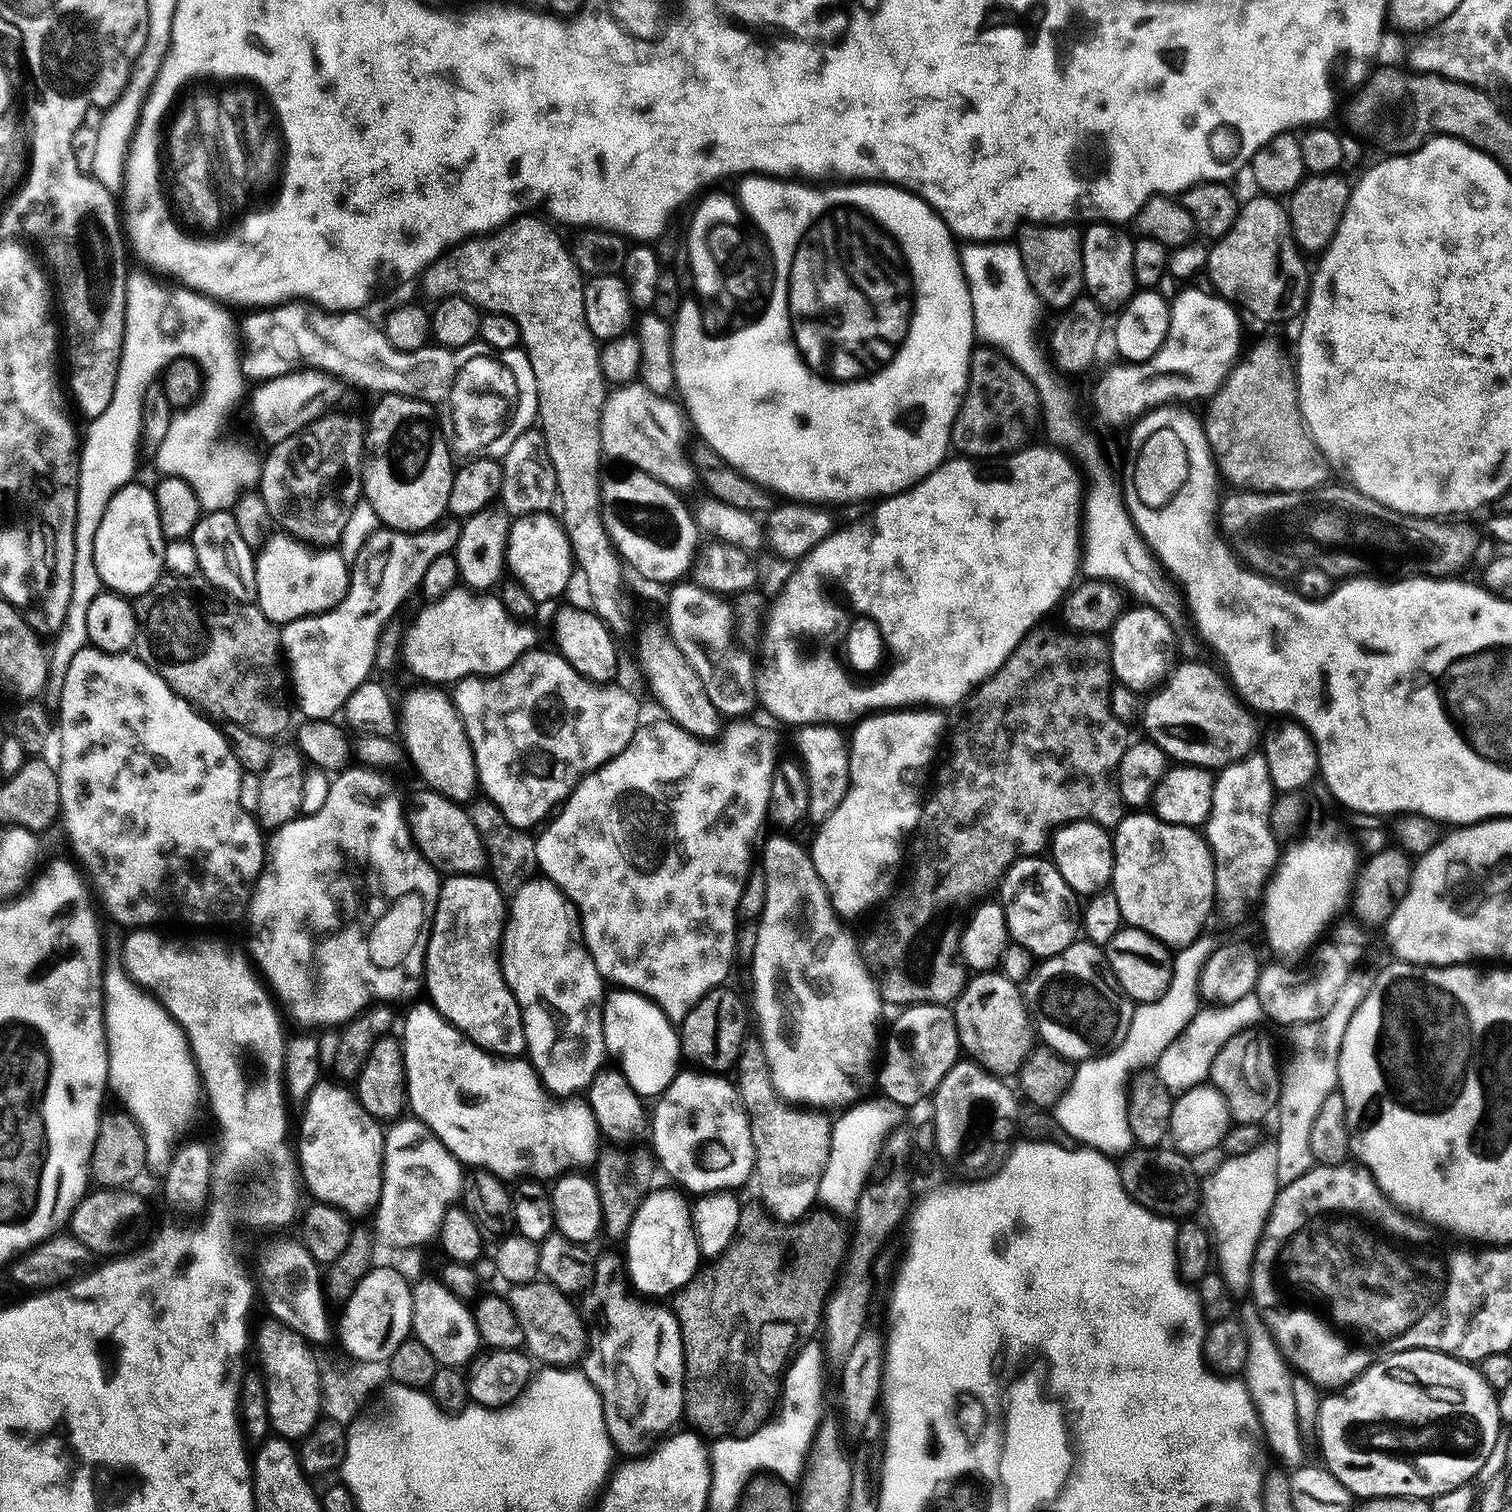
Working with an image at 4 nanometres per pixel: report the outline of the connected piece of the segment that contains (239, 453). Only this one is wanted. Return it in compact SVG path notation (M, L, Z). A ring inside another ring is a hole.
M139 270L129 271L128 281L126 282L126 318L124 319L124 349L120 355L120 365L118 366L118 378L116 379L116 385L114 386L114 398L110 398L110 406L106 406L106 410L102 410L102 414L98 414L98 418L88 420L86 426L88 426L88 433L83 433L82 447L79 449L80 454L80 481L78 482L78 506L76 509L80 512L80 552L84 552L84 560L88 560L88 544L94 544L94 534L98 534L98 522L102 522L102 514L106 514L106 506L110 502L110 498L114 498L114 494L118 494L118 490L122 490L122 486L133 483L134 477L132 476L136 472L136 454L141 453L142 445L140 443L140 427L142 426L142 402L144 401L144 395L148 389L148 385L153 383L163 373L164 367L172 360L177 360L179 356L186 356L189 360L196 361L203 369L204 374L204 389L201 390L200 396L189 408L179 409L173 415L170 422L170 430L166 430L166 438L162 438L162 446L156 451L154 457L154 463L161 469L159 470L166 476L177 476L186 481L194 490L194 494L198 494L198 502L201 509L204 512L222 512L225 510L235 509L237 503L239 503L241 496L245 493L253 491L260 483L260 465L261 461L256 460L256 456L247 448L244 444L231 444L228 440L219 440L219 436L224 432L224 423L228 420L228 415L236 408L236 403L243 398L244 392L240 389L240 384L236 379L241 379L242 376L242 348L238 343L238 324L232 321L232 316L225 305L210 299L209 296L201 296L199 292L192 291L191 288L185 288L183 286L171 286L167 288L164 283L159 279L156 279L153 275L147 274L145 271Z

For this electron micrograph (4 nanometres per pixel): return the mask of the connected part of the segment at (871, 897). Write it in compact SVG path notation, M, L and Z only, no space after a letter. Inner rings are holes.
M924 706L915 710L885 710L863 717L851 729L853 732L852 736L850 732L848 745L848 789L835 810L826 819L819 821L810 847L814 870L818 870L818 878L822 878L830 902L841 918L862 915L867 908L874 907L880 899L883 901L893 891L892 879L895 878L896 867L900 864L900 847L903 844L905 847L906 837L915 833L916 825L920 823L924 779L927 776L929 779L936 747L939 744L941 747L946 736L944 716L943 711L929 710Z

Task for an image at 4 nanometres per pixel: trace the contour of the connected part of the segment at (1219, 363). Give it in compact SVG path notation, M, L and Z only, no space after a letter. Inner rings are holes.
M1184 286L1176 297L1170 300L1170 326L1166 330L1166 338L1159 350L1148 360L1140 364L1116 362L1100 376L1096 384L1096 393L1092 400L1096 403L1096 412L1108 424L1131 425L1145 412L1171 402L1192 402L1188 400L1207 401L1224 383L1225 377L1241 355L1240 320L1237 309L1229 301L1215 291L1203 292L1200 288Z

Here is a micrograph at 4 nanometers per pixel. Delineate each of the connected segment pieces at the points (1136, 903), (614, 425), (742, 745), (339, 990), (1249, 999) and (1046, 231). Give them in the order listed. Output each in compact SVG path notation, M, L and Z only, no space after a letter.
M1148 810L1129 811L1114 829L1112 836L1114 870L1110 890L1118 898L1124 924L1137 928L1162 942L1169 950L1190 946L1205 931L1208 915L1216 904L1216 863L1212 847L1196 828L1159 820Z
M633 382L631 384L622 384L613 387L611 391L605 395L604 405L602 406L602 414L600 415L600 446L605 457L613 456L616 460L621 460L624 464L632 464L631 466L635 471L645 472L647 476L654 477L658 482L662 482L668 488L674 488L677 490L685 490L693 483L697 483L698 477L696 474L696 469L692 467L692 461L689 455L686 453L686 444L684 448L684 424L686 428L686 416L682 411L681 405L677 403L675 399L669 398L668 396L659 396L654 394L654 390L650 390L645 386L645 384L639 382Z
M736 718L725 723L713 740L690 734L673 720L659 719L653 724L645 723L637 728L626 750L622 750L613 760L607 760L600 768L595 768L576 785L555 813L556 820L549 819L543 825L544 833L535 837L536 862L539 871L558 885L579 910L584 945L594 958L594 966L598 966L601 978L617 989L637 992L647 1000L653 1000L668 1015L669 1020L679 1022L686 1018L686 1014L690 1014L690 1010L694 1010L694 1006L707 992L721 987L727 981L724 979L734 965L738 941L738 898L742 898L742 890L754 871L752 847L755 846L756 839L758 844L760 831L766 828L772 777L776 774L778 759L776 760L775 734L770 729L755 724L750 720L752 718Z
M363 766L345 768L332 780L322 810L309 816L303 814L297 816L296 819L283 824L281 828L275 829L274 834L269 835L266 840L264 869L255 882L252 896L248 899L246 952L251 963L258 969L259 975L266 981L267 987L270 989L271 995L278 1001L279 1007L283 1009L286 1016L286 1011L288 1011L289 1018L294 1023L301 1024L304 1030L332 1027L335 1029L337 1026L347 1024L349 1020L356 1019L364 1009L373 1007L377 1002L393 1002L392 1000L412 1002L419 997L416 995L419 992L421 995L422 992L424 955L428 949L428 936L432 933L432 915L436 913L442 876L413 844L402 808L400 812L399 804L392 797L392 784L384 776L387 775Z
M1254 994L1238 998L1238 1002L1205 1007L1197 1012L1195 1018L1186 1026L1186 1030L1182 1030L1182 1034L1178 1034L1178 1038L1174 1038L1174 1042L1170 1042L1166 1050L1162 1050L1154 1065L1156 1077L1174 1094L1205 1083L1209 1079L1212 1063L1221 1046L1230 1038L1234 1038L1236 1032L1255 1029L1259 1020L1262 1020L1262 1013L1258 998Z
M1025 223L1015 233L1015 243L1022 254L1026 278L1036 291L1041 305L1063 310L1079 300L1085 291L1082 266L1082 232L1079 227L1067 224Z

